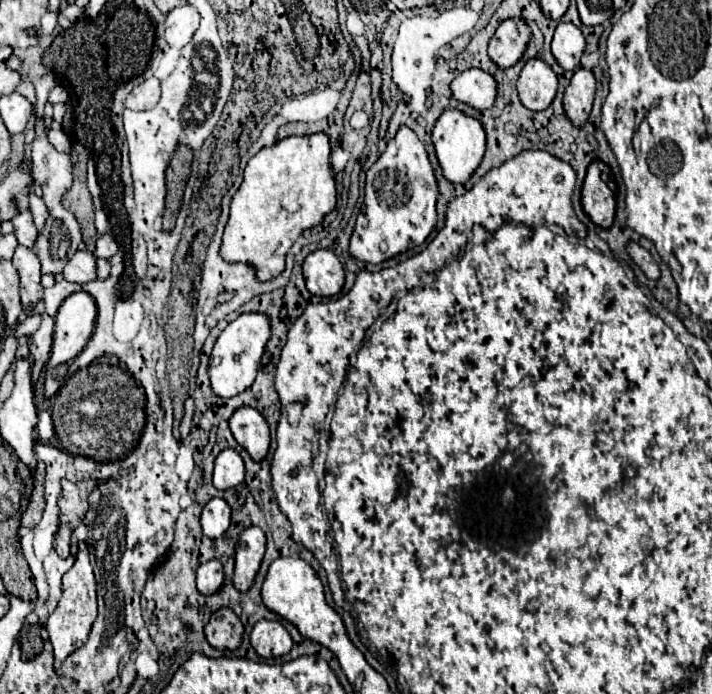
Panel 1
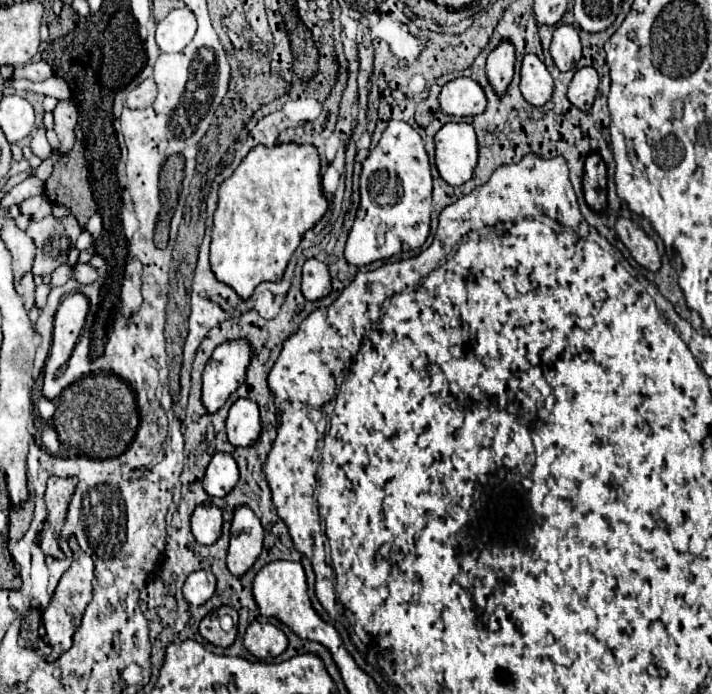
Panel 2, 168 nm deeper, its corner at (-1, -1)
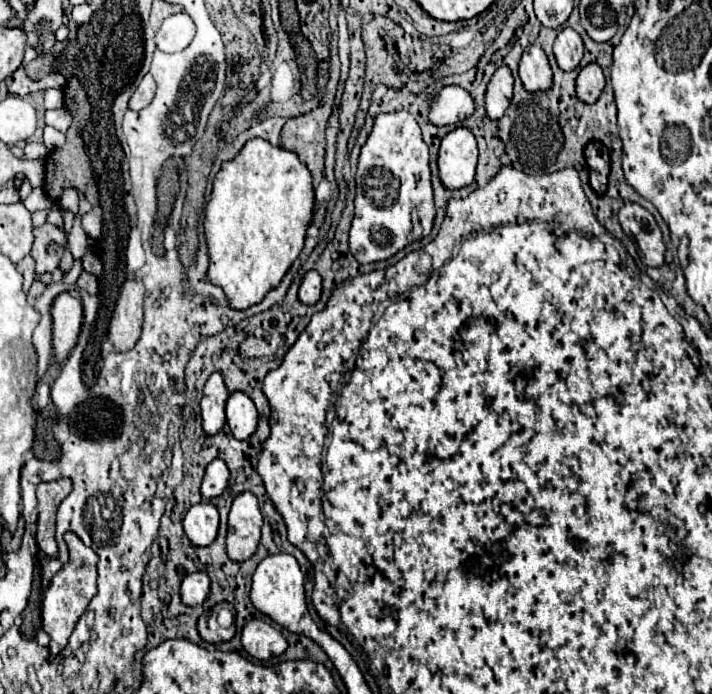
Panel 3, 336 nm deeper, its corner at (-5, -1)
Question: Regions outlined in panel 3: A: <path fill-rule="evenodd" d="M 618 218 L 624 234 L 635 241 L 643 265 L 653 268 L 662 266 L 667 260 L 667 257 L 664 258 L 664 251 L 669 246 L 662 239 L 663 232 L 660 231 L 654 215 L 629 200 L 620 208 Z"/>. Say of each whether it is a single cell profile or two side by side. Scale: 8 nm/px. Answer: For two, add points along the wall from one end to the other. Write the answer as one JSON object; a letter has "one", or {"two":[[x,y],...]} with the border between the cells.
{"A":"one"}

